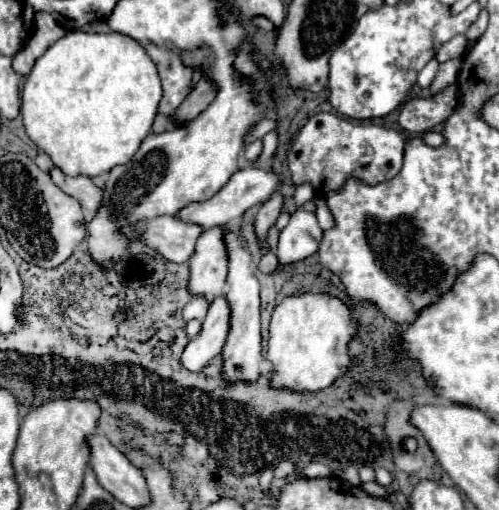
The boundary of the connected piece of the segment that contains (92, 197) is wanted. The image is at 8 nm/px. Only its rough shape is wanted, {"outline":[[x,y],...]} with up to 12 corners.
{"outline":[[59,168],[49,176],[89,214],[101,204],[101,190],[89,176],[67,176]]}

